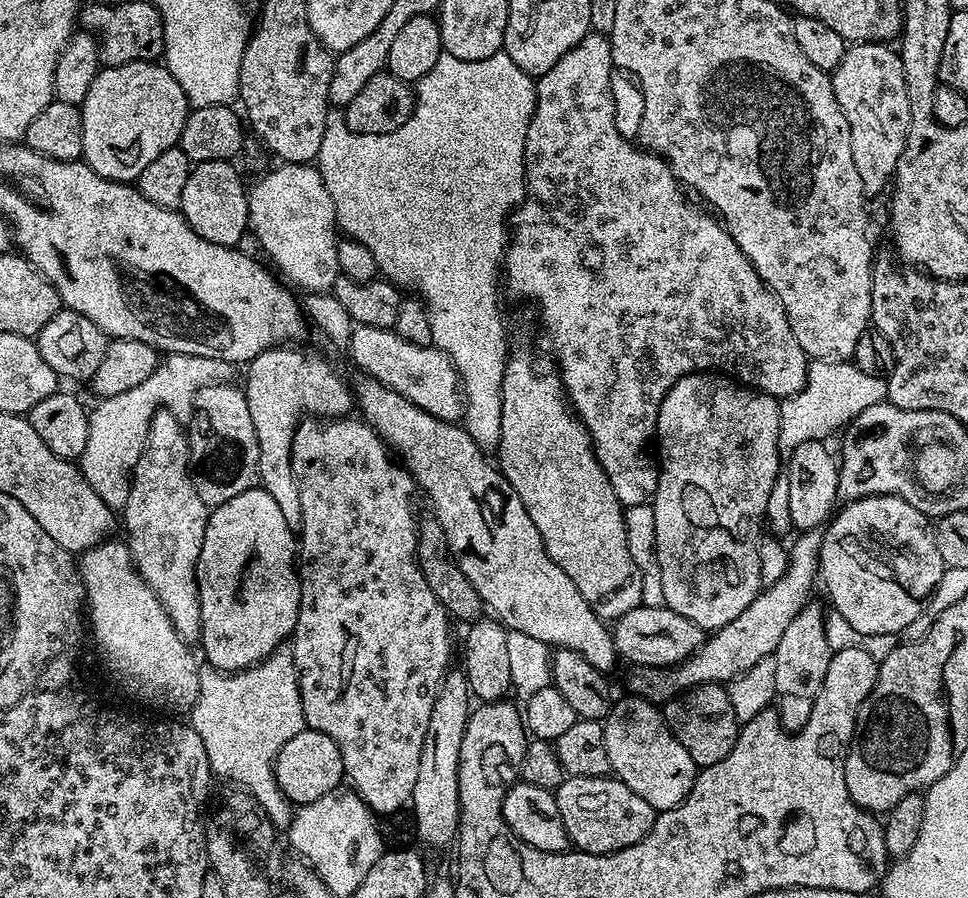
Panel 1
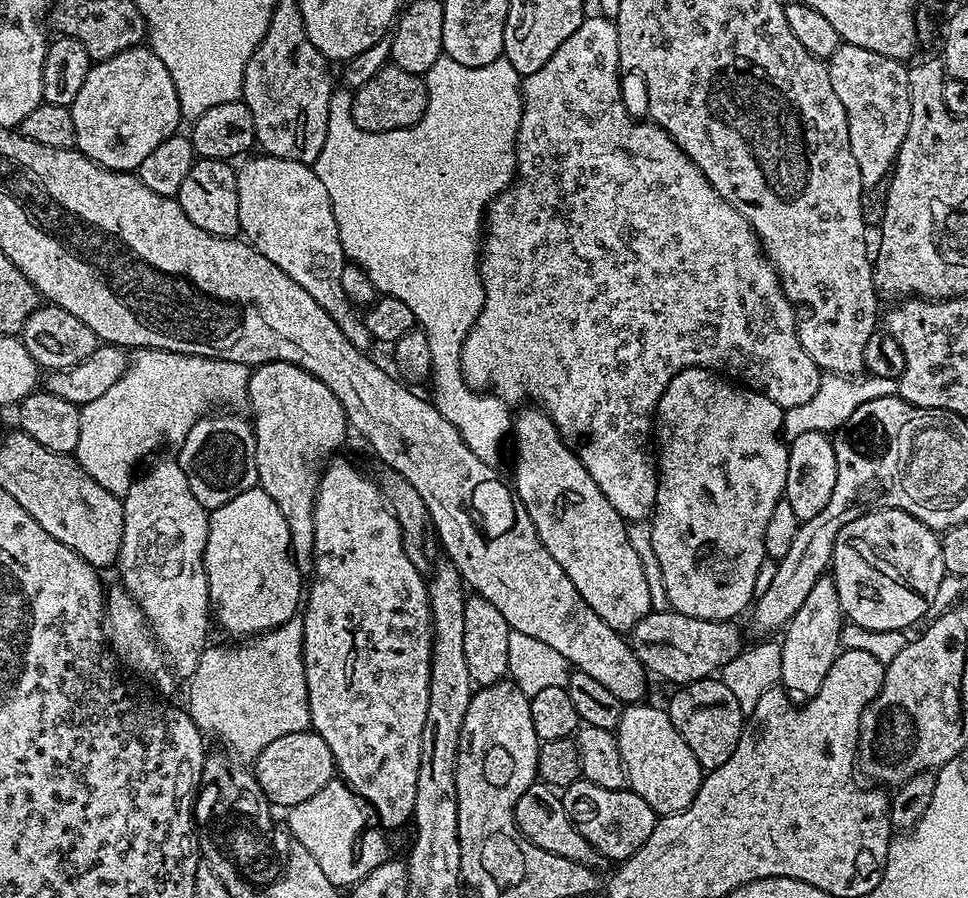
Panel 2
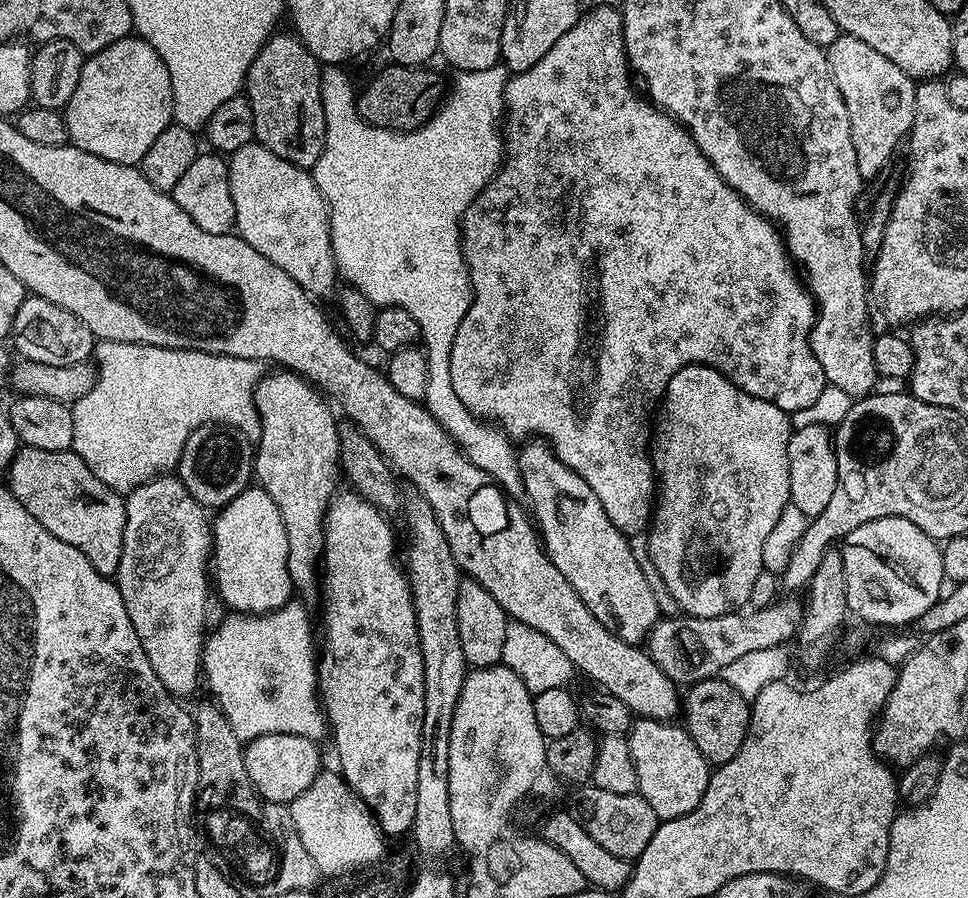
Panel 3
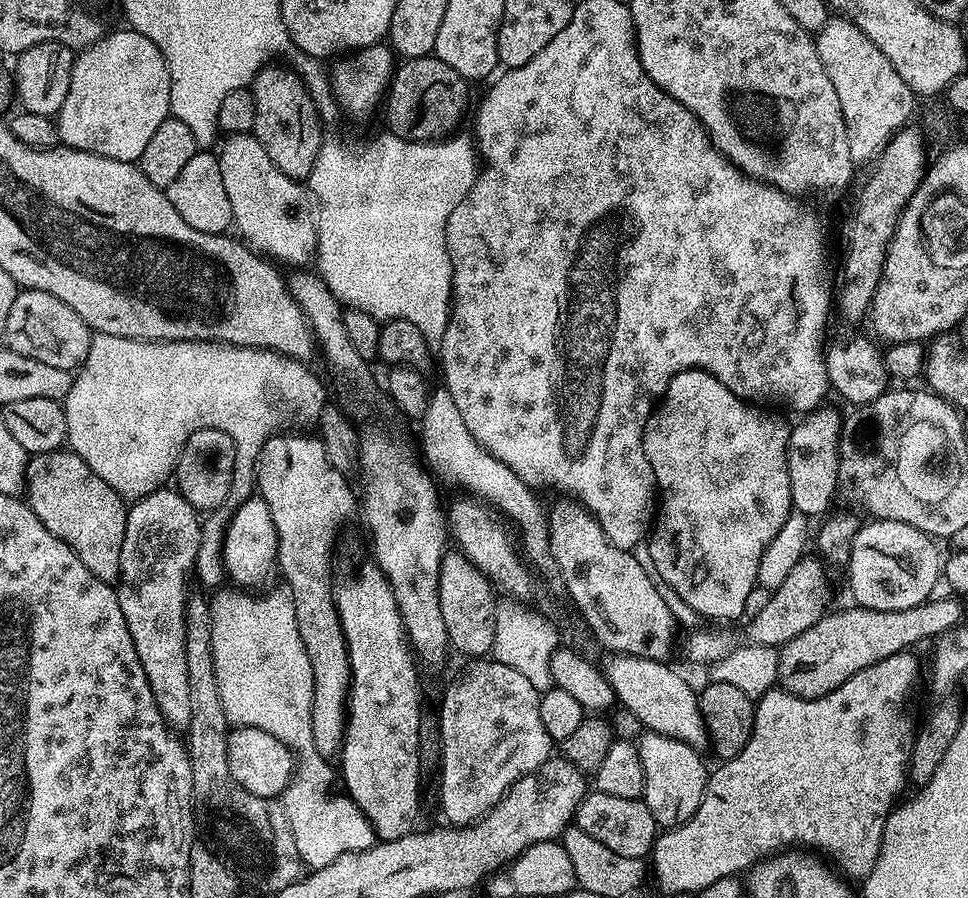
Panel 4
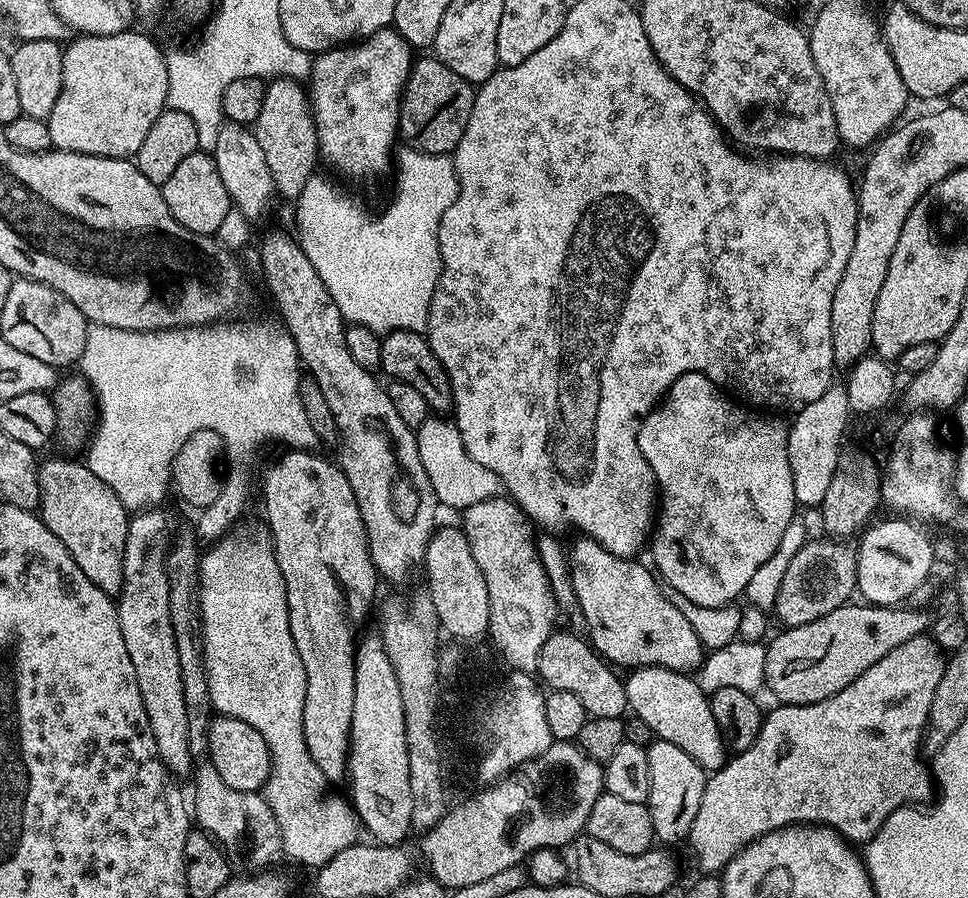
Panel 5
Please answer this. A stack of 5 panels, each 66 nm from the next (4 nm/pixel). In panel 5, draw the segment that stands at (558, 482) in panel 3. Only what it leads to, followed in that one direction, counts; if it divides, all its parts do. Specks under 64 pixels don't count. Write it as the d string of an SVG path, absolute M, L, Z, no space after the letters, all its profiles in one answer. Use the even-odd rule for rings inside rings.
M580 538L580 541L578 541L572 549L569 547L566 553L568 558L570 578L573 580L574 593L577 595L578 602L581 603L582 610L585 612L586 622L589 626L588 640L590 641L593 649L599 652L605 660L616 666L621 666L620 664L628 664L627 666L656 664L660 668L675 668L677 670L692 670L688 668L693 668L693 670L696 670L700 668L702 663L705 661L706 649L703 642L699 640L698 634L694 632L689 613L687 611L684 613L683 610L680 609L678 605L676 605L676 602L673 602L671 599L668 599L664 596L664 588L662 587L661 581L657 579L657 577L653 575L651 571L648 573L647 570L639 564L639 559L625 558L622 556L610 554L610 550L606 550L600 545L600 543L598 543L598 541L589 540L587 538Z

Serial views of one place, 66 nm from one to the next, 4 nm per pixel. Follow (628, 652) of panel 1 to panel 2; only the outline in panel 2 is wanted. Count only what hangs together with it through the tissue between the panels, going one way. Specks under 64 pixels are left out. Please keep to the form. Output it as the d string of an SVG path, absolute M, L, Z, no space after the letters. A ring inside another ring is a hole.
M669 610L651 611L643 616L630 633L630 643L638 662L653 677L661 676L672 686L709 679L719 673L742 651L740 632L732 620L703 620Z

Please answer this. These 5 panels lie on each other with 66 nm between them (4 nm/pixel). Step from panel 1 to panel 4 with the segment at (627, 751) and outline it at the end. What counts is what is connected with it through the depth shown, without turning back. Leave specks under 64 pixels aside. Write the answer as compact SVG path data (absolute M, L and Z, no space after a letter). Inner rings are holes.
M649 731L639 737L638 747L644 775L644 805L654 814L661 829L679 828L696 813L704 797L710 772L704 769L704 760L700 757L703 755L686 742L678 742L678 738Z

